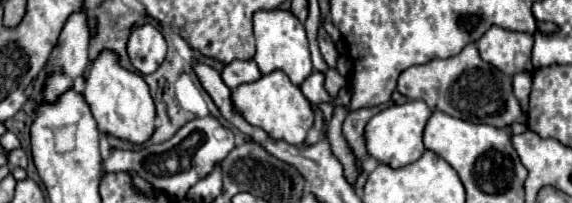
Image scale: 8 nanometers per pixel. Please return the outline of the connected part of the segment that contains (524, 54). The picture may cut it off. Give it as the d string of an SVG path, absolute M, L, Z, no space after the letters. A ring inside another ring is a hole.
M491 26L477 42L479 54L507 76L517 72L531 72L533 36L527 32L513 32L501 26Z

